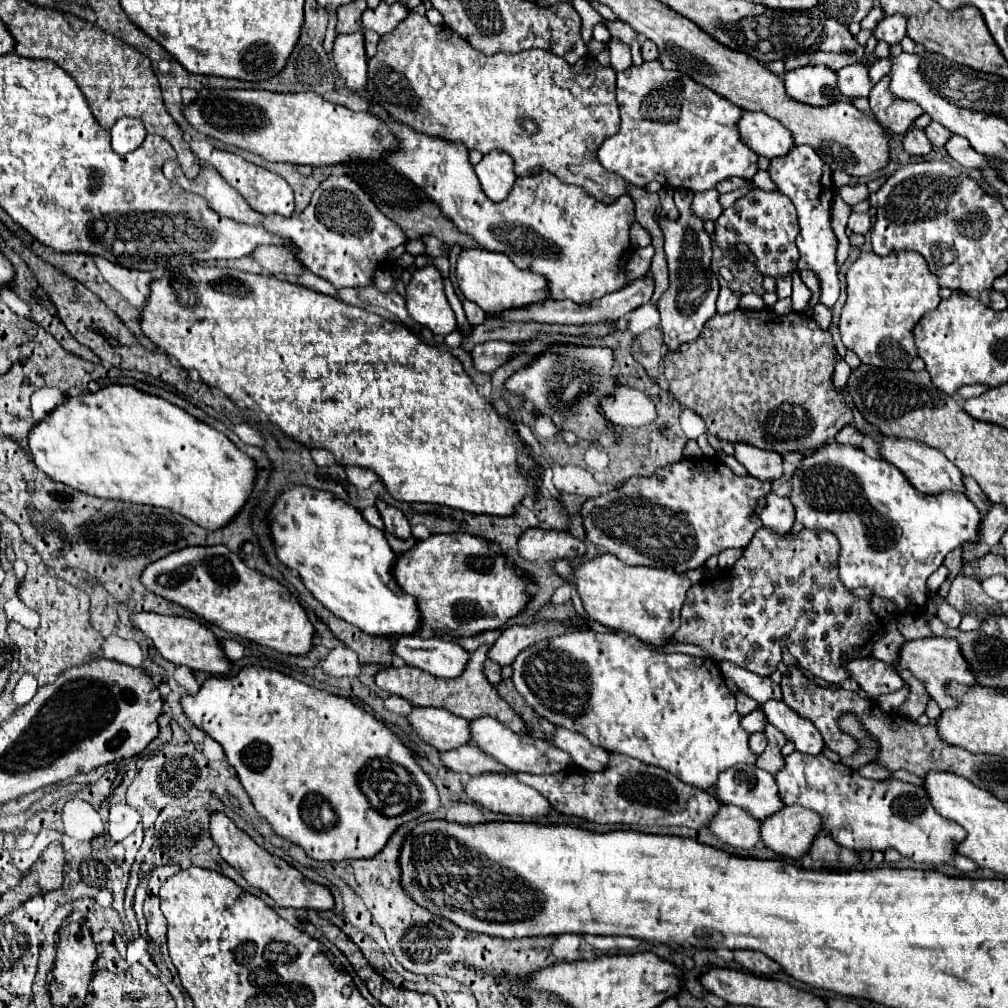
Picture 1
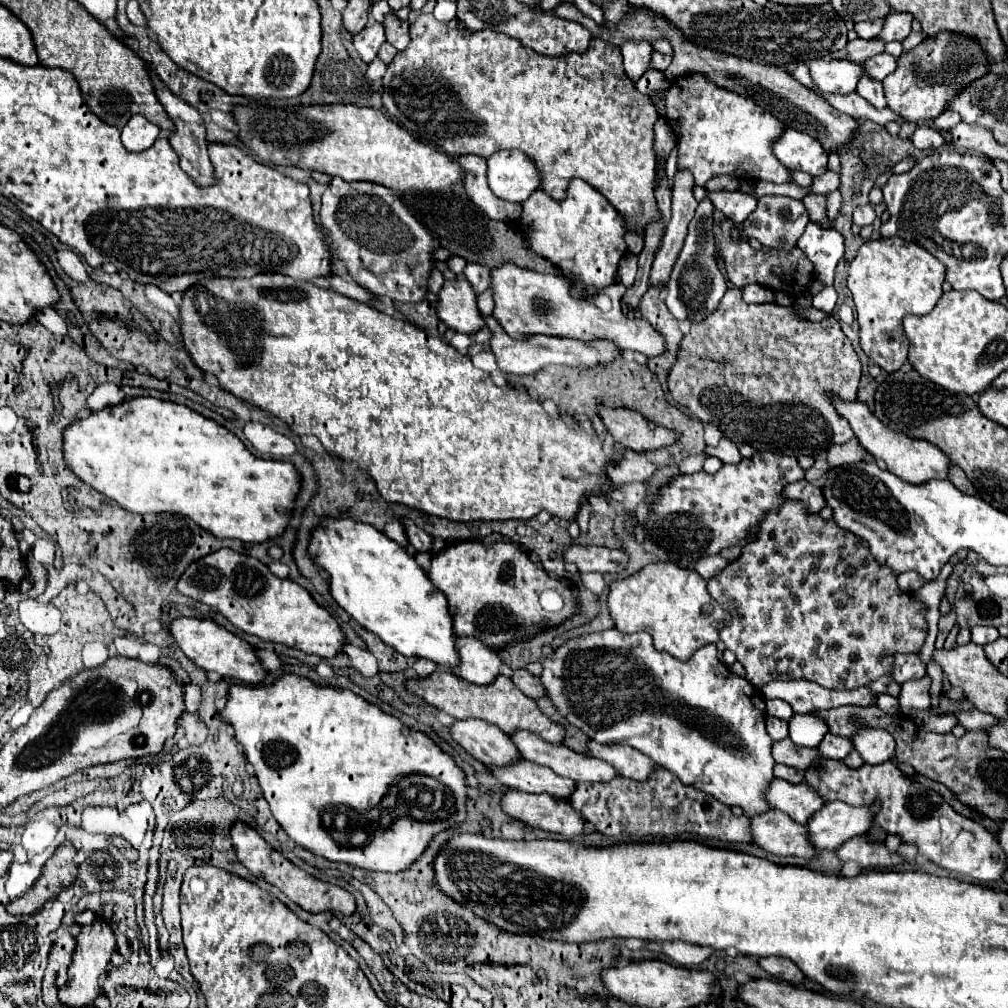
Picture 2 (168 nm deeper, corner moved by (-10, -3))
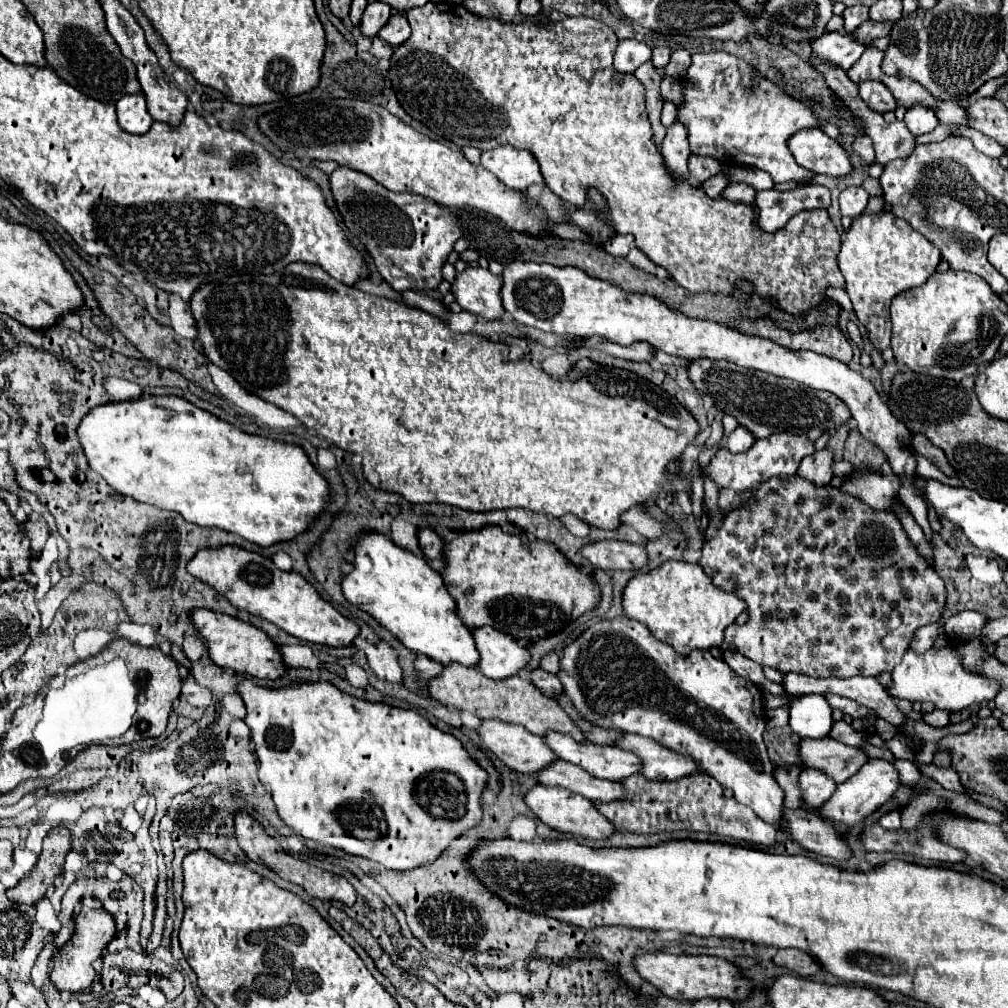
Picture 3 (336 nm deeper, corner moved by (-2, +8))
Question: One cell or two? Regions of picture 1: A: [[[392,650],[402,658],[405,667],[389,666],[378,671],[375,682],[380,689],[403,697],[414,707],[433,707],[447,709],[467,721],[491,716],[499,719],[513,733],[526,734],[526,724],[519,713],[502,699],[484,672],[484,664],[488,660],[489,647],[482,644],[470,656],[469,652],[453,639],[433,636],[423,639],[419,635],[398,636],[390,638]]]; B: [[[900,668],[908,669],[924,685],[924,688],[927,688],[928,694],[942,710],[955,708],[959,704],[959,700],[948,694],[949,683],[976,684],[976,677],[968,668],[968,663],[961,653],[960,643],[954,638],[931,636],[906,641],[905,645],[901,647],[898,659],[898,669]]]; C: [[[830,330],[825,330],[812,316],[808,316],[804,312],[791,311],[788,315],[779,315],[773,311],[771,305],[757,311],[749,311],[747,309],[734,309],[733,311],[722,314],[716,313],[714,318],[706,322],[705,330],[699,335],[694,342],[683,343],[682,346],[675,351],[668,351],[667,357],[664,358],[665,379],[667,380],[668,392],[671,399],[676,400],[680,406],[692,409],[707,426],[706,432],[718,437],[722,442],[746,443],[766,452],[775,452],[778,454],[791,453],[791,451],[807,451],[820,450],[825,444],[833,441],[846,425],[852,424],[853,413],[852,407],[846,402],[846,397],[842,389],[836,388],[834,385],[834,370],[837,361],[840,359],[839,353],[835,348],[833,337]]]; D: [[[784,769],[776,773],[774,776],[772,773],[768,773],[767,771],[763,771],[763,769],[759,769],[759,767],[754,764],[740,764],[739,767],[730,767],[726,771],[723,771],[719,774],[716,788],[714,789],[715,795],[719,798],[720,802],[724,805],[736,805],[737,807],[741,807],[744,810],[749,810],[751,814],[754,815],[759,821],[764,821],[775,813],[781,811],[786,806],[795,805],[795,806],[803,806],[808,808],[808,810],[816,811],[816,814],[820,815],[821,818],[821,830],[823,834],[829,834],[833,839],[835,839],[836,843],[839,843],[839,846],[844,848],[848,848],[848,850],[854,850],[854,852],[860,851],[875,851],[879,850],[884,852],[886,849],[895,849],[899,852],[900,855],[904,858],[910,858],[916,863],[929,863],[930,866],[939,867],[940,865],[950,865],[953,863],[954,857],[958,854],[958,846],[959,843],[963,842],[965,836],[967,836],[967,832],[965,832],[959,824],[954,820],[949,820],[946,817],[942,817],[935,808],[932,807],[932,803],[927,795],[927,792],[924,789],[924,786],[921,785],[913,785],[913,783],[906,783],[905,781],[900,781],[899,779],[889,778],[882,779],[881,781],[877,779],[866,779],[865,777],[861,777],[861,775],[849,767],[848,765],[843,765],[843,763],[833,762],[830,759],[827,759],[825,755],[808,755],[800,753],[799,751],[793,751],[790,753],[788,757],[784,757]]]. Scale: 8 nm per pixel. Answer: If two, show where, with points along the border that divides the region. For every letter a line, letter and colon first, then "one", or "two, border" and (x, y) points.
A: two, border (470, 656), (463, 672), (459, 676), (448, 678), (442, 678), (418, 667), (406, 664)
B: one
C: one
D: two, border (774, 775), (779, 797), (785, 806)

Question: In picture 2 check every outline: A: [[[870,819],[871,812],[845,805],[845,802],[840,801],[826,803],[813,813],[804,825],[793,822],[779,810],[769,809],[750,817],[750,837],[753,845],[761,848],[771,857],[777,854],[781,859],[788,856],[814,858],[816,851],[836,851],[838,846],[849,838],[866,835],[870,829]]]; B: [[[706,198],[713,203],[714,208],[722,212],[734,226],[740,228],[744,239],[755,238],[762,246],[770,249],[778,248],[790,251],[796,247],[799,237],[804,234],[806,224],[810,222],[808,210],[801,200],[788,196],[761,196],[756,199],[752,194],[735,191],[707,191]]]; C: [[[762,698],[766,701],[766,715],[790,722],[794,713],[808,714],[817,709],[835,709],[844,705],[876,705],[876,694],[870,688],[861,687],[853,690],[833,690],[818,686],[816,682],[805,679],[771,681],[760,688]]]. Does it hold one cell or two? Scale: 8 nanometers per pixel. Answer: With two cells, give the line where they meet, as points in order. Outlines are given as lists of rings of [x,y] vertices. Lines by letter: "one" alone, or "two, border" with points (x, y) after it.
A: two, border (804, 825), (808, 843), (816, 850)
B: two, border (758, 199), (755, 207), (741, 223), (740, 228)
C: two, border (766, 701), (779, 698), (785, 701), (794, 712)

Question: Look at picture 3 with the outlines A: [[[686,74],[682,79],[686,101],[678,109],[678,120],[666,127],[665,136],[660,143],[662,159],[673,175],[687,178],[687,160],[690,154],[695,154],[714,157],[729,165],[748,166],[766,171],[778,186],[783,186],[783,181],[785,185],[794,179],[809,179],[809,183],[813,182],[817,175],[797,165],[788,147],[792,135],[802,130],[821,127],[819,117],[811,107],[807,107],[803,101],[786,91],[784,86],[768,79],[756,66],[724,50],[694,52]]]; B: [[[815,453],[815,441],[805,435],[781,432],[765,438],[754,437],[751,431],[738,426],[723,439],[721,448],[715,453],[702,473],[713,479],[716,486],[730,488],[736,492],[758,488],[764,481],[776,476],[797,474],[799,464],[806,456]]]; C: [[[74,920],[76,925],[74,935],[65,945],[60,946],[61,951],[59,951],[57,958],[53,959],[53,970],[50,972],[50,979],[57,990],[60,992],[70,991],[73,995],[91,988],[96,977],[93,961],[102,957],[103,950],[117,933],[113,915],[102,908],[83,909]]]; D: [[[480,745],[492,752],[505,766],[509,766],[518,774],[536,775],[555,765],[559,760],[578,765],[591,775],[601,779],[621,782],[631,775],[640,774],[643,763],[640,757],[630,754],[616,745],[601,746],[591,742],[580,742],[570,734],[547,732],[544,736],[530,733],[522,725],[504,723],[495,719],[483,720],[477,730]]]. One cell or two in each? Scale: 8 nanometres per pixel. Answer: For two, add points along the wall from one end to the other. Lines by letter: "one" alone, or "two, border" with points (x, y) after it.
A: two, border (678, 120), (687, 129), (689, 150), (692, 153)
B: two, border (756, 438), (747, 450), (740, 452), (733, 453), (721, 446)
C: one
D: two, border (544, 736), (544, 741), (560, 759)

